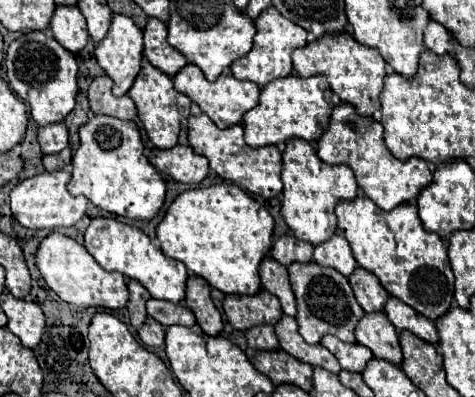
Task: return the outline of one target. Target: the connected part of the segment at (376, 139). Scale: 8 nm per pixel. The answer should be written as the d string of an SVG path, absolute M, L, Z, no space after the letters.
M348 104L334 106L330 126L324 132L322 140L318 140L316 152L318 152L320 160L326 164L350 166L364 196L368 196L372 202L376 202L378 208L384 212L396 208L398 204L414 202L418 198L418 194L426 186L432 184L432 170L426 160L408 158L406 162L400 162L398 158L394 158L392 152L384 144L382 124L376 122L374 118L356 116L354 108Z

